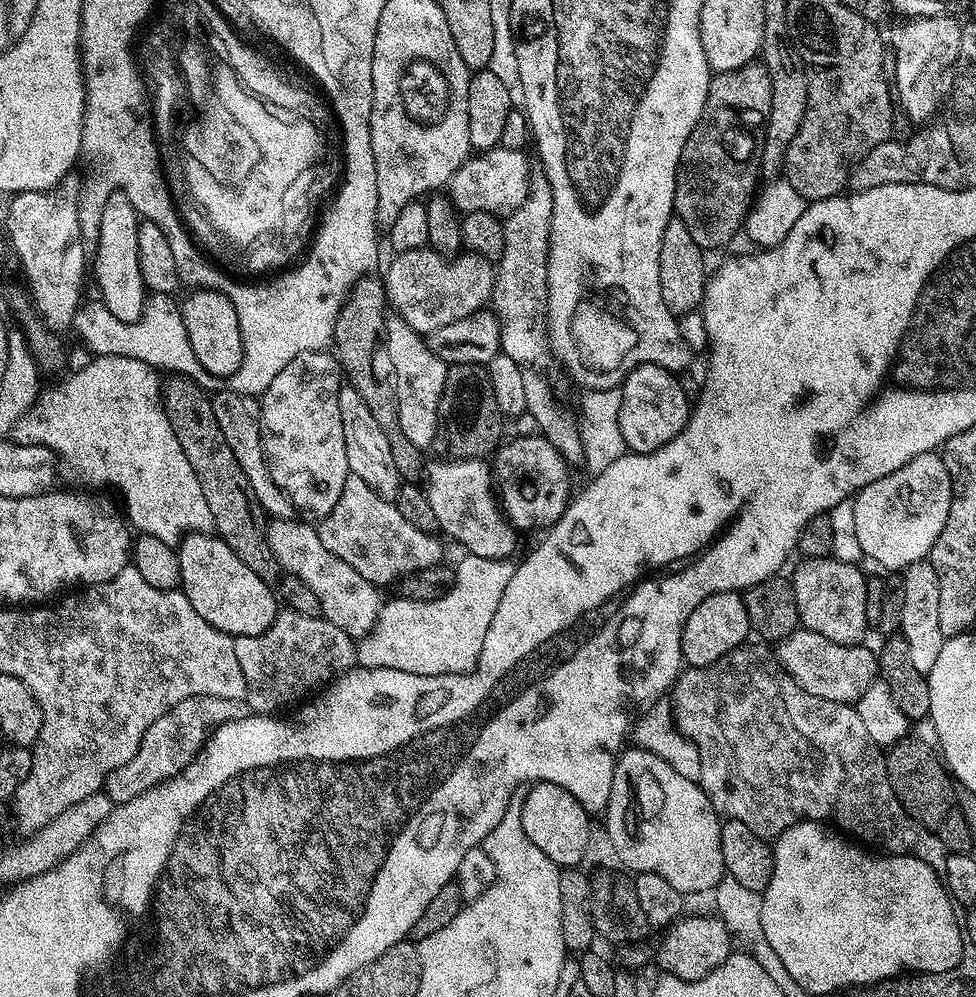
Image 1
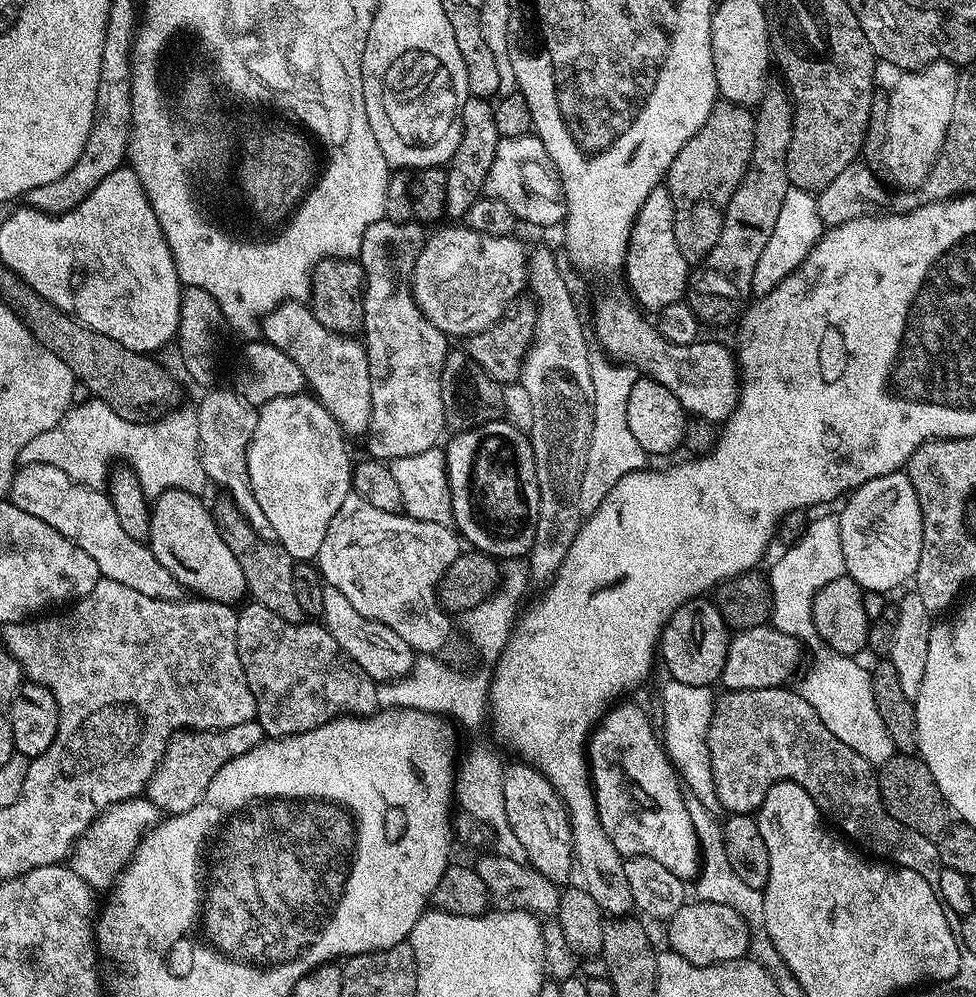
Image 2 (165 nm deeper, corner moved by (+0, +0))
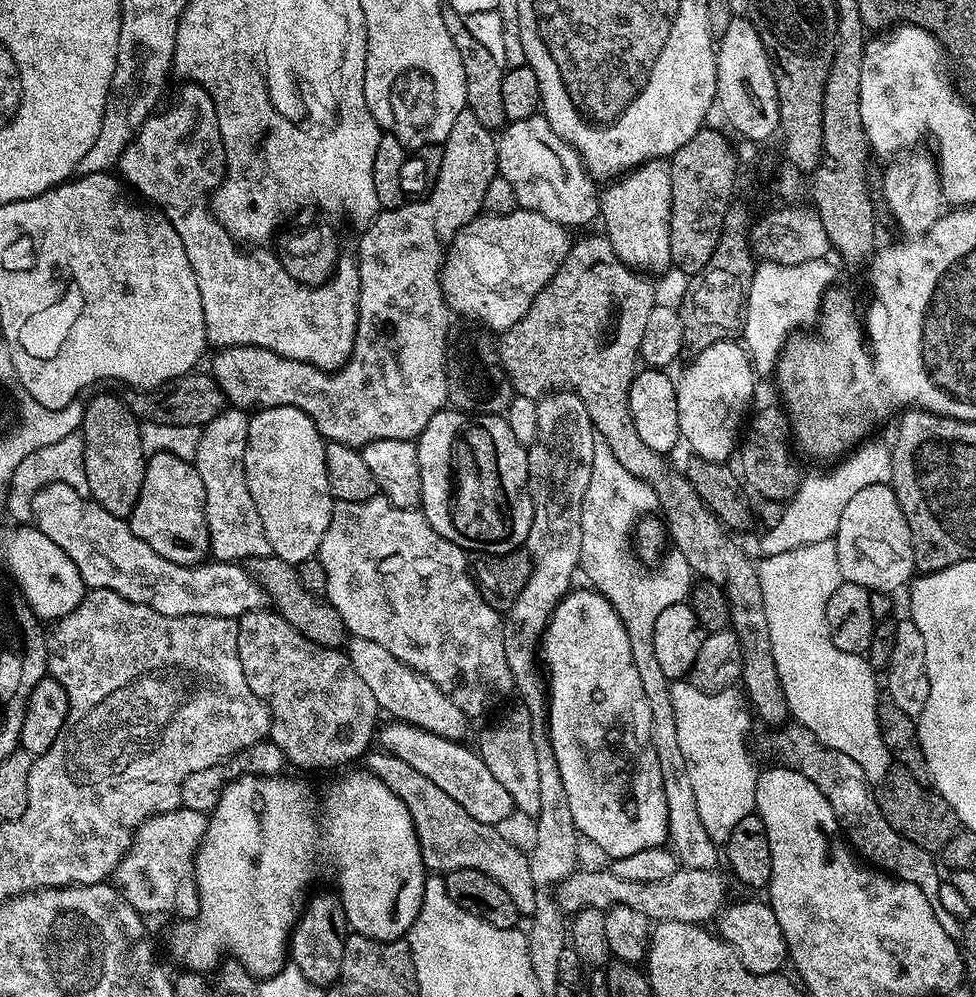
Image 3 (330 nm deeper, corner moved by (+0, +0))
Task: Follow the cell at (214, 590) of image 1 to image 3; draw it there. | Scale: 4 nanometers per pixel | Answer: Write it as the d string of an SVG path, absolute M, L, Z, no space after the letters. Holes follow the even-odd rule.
M154 452L147 457L142 490L134 506L130 523L132 532L150 550L162 554L170 562L202 564L209 559L208 523L204 499L206 490L198 478L195 463L169 452Z

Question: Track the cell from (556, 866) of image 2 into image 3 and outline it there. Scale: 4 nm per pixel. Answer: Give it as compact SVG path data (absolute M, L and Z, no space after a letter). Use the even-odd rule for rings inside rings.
M516 700L507 703L500 718L490 723L480 736L478 751L480 757L490 767L490 774L512 798L513 807L518 811L534 818L539 809L539 773L538 758L535 757L533 742L533 726L529 708L523 701Z

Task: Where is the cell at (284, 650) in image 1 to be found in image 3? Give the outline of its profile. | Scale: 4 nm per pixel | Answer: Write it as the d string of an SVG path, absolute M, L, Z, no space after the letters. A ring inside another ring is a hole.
M275 610L248 612L239 617L239 622L238 658L242 658L242 674L246 674L250 690L258 694L272 716L270 740L282 750L285 761L296 768L332 768L335 764L359 761L373 747L376 719L381 719L382 713L374 693L354 670L347 651L310 642L306 634L298 634Z

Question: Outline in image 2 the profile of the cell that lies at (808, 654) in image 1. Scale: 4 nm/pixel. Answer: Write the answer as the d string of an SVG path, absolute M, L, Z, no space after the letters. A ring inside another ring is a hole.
M771 626L737 631L728 641L728 653L719 683L725 684L725 689L734 692L751 688L779 689L788 684L787 680L792 675L797 675L801 667L800 651L802 652L802 645L799 640L795 640L790 634L782 634Z

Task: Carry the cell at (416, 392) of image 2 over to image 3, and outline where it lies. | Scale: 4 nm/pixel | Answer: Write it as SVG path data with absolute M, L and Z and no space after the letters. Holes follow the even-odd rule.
M468 107L462 110L462 114L458 114L457 121L454 122L453 129L450 130L447 140L442 144L444 157L442 158L442 166L440 173L436 179L436 184L432 187L431 193L423 198L413 199L411 202L405 202L398 208L385 208L379 214L371 218L369 227L360 236L360 252L355 253L356 261L359 262L358 278L360 279L360 301L358 302L359 318L356 320L356 341L352 347L350 358L342 365L341 368L334 372L324 372L320 368L310 366L306 362L298 362L294 358L286 358L274 354L274 350L266 350L262 346L234 346L233 348L222 348L213 351L212 368L210 375L216 379L216 384L222 390L224 399L233 408L241 410L256 410L266 408L281 408L282 406L292 406L298 410L302 410L314 422L314 426L324 437L325 441L333 444L345 444L351 448L360 450L365 444L374 442L375 440L385 440L386 438L398 438L399 440L415 441L422 434L422 430L426 430L426 422L430 422L430 418L434 418L434 414L442 411L448 404L448 391L446 390L446 350L448 349L448 333L450 331L450 323L448 324L448 316L450 317L450 309L444 300L444 291L440 285L440 269L444 267L444 257L446 255L446 245L451 241L464 224L468 224L476 216L481 215L484 199L486 198L486 186L490 186L490 182L498 174L496 166L496 142L497 137L494 135L493 129L482 126L482 122L478 122L478 118L474 118L474 114Z

